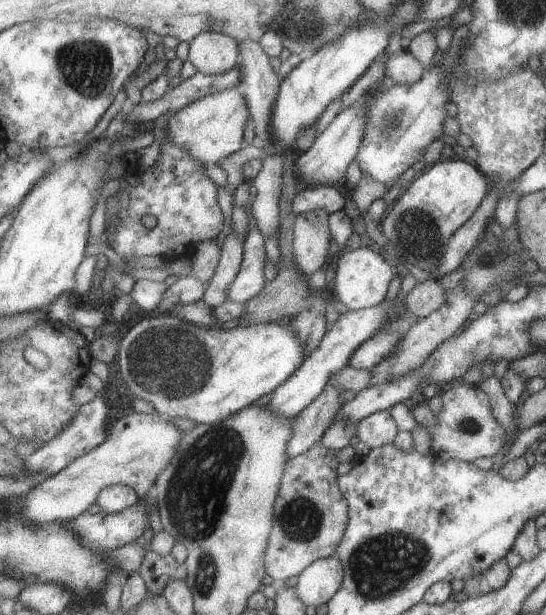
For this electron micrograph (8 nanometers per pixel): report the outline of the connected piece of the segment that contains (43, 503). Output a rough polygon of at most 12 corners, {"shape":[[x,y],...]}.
{"shape":[[132,413],[25,495],[20,516],[73,521],[110,485],[140,499],[184,432]]}

